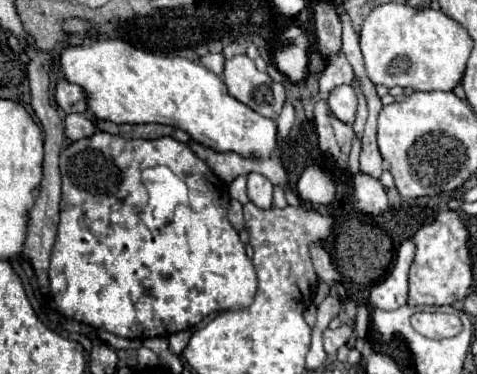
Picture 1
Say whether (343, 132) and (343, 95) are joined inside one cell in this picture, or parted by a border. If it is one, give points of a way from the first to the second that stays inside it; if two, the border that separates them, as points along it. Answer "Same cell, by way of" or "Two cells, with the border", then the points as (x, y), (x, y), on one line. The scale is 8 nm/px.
Two cells, with the border (332, 114), (336, 115), (337, 119), (340, 119), (341, 121), (343, 121), (343, 123), (348, 123), (349, 125), (352, 125)

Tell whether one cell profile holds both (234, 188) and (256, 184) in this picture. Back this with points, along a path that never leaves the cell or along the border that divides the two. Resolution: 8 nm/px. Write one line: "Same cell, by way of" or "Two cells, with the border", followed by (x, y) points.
Two cells, with the border (246, 176), (247, 201)

